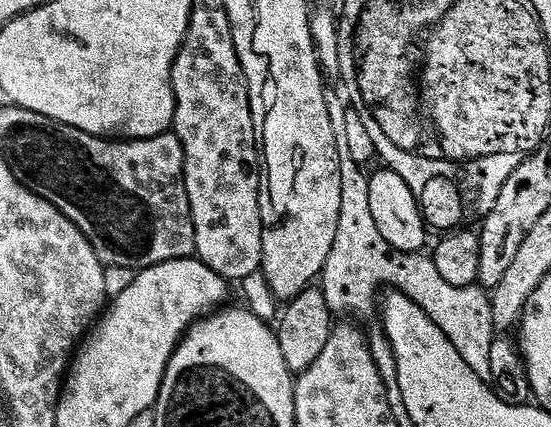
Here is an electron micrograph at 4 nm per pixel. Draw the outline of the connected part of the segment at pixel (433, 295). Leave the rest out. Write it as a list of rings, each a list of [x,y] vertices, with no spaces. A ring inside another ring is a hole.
[[[332,87],[325,88],[326,111],[330,114],[330,127],[334,127],[334,147],[338,147],[338,167],[342,175],[342,203],[338,206],[338,231],[334,231],[334,243],[330,243],[330,255],[320,269],[318,288],[326,303],[336,315],[368,313],[372,309],[372,292],[379,285],[388,285],[395,292],[406,295],[442,327],[442,335],[458,347],[462,359],[474,371],[474,375],[490,378],[490,343],[494,336],[489,294],[479,284],[455,285],[442,279],[438,267],[434,267],[427,252],[398,251],[382,239],[370,212],[370,187],[368,173],[350,155],[346,139],[346,101]],[[336,273],[344,277],[336,285]]]

